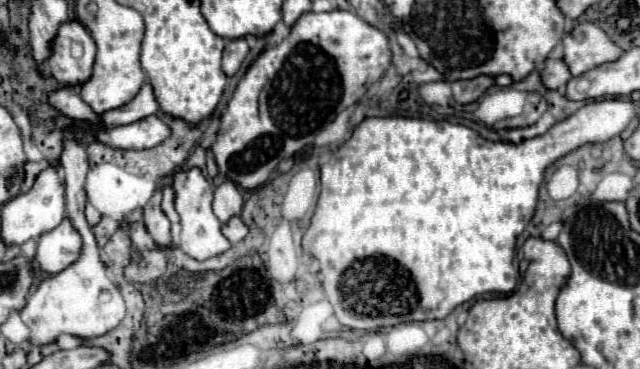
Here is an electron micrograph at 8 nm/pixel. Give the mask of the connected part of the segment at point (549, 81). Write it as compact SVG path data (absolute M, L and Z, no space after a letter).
M547 59L547 65L541 71L541 77L543 77L545 87L563 89L573 75L571 75L571 71L563 59Z

